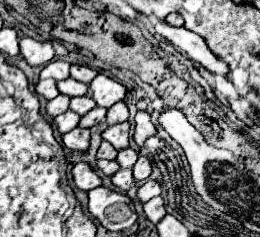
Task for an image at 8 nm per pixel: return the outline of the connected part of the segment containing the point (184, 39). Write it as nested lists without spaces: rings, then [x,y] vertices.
[[[158,22],[154,26],[154,30],[156,30],[156,34],[160,34],[168,42],[172,42],[176,46],[176,50],[184,52],[190,60],[202,64],[210,72],[226,76],[228,68],[224,68],[224,64],[220,64],[214,56],[210,56],[210,48],[206,48],[206,42],[192,30],[188,30],[184,26],[170,26],[168,22]]]

